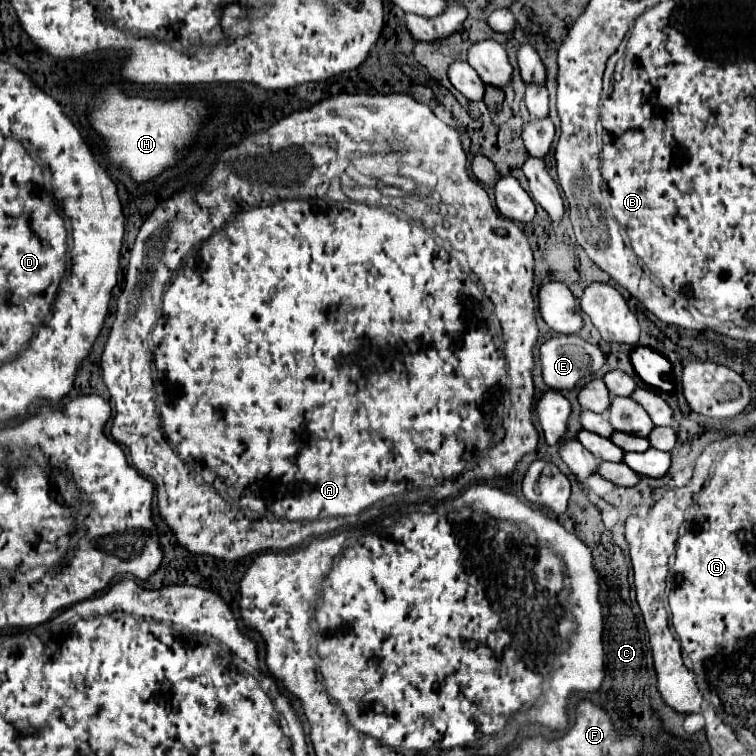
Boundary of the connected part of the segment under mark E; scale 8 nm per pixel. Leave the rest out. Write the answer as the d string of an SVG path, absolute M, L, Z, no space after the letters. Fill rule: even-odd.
M559 335L559 337L551 337L547 343L543 343L539 347L539 357L541 357L541 369L543 369L543 381L549 389L555 391L571 391L575 389L575 385L591 375L595 375L597 371L601 371L601 367L605 365L605 355L597 345L591 345L587 341L583 341L579 335Z

